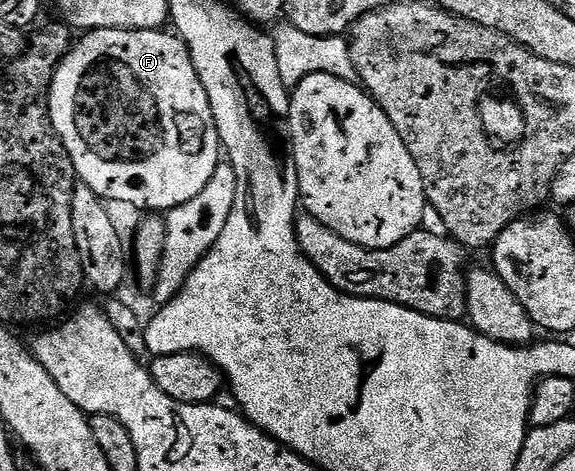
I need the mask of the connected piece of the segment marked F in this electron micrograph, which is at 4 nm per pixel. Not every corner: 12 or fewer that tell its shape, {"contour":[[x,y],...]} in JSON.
{"contour":[[99,29],[49,116],[76,178],[166,213],[223,161],[180,35]]}

